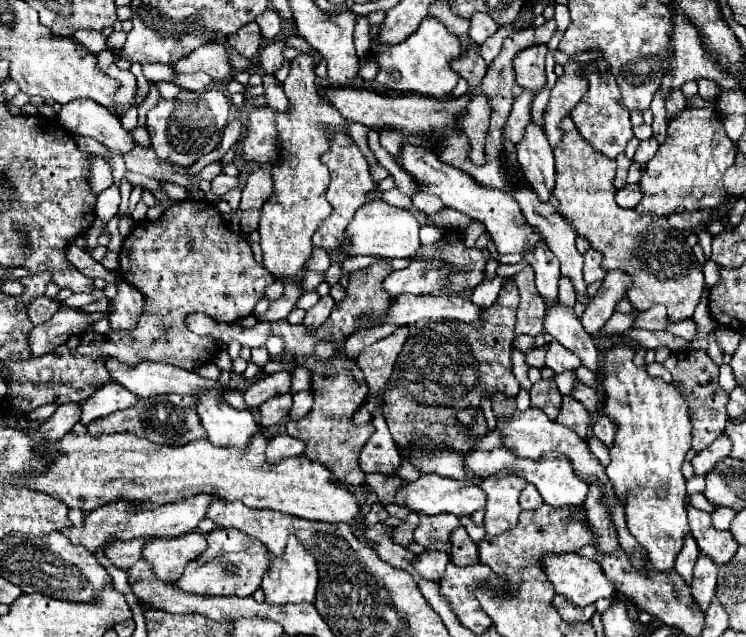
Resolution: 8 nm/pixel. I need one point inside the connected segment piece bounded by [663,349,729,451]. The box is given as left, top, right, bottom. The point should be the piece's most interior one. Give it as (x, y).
(694, 372)

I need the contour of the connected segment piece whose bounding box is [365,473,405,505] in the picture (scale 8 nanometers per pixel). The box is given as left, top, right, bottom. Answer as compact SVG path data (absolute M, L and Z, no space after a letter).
M373 473L373 475L367 475L365 477L365 483L369 487L375 489L377 497L381 499L381 503L393 503L395 501L395 493L405 485L403 479L399 479L397 475L381 475L381 473Z

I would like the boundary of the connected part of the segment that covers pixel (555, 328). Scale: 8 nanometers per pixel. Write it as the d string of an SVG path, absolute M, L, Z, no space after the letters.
M557 303L555 307L547 309L545 313L545 331L555 337L561 345L571 349L587 369L599 375L599 353L595 349L595 343L591 335L583 329L581 321L575 317L573 309L563 307Z

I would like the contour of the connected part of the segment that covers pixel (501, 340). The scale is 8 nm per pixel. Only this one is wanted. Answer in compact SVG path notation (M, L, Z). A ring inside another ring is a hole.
M509 277L497 301L487 309L483 331L471 331L465 323L451 321L419 321L407 325L409 337L389 379L391 387L383 393L383 415L401 453L421 435L429 437L429 447L451 447L463 453L471 451L473 445L467 443L463 435L467 427L457 423L455 407L479 407L481 397L493 391L503 391L507 395L519 393L521 387L513 375L511 363L517 305L519 293L513 277Z

